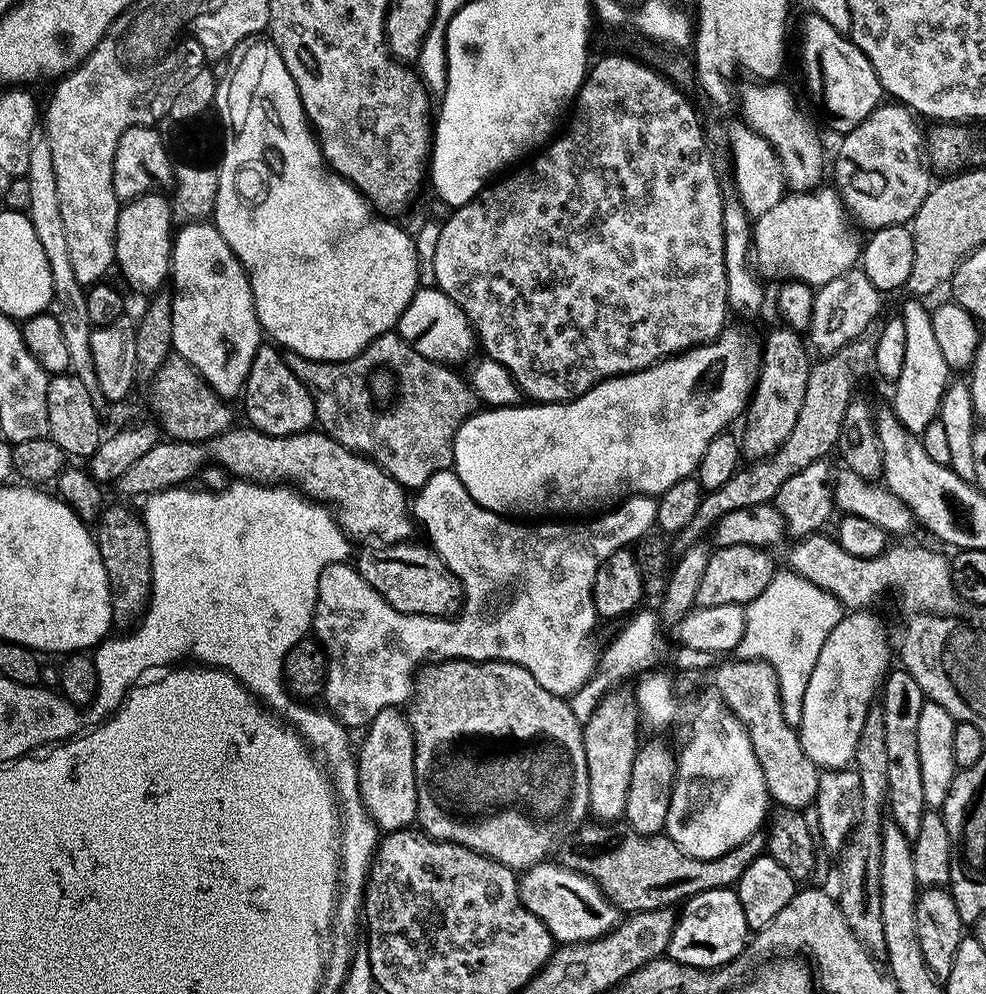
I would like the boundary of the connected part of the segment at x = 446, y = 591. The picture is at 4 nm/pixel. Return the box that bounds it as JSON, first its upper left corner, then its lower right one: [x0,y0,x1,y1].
[354,542,462,616]

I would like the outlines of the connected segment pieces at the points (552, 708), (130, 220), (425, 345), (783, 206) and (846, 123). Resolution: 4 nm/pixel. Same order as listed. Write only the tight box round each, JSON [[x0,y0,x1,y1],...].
[[406,660,588,870],[115,192,174,294],[398,286,478,366],[752,187,862,286],[800,14,885,134]]

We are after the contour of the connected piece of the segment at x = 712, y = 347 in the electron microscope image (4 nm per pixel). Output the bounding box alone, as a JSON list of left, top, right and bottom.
[452,326,758,518]

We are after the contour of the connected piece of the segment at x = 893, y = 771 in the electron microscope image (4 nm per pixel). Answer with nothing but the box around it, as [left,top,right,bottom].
[882,670,926,840]

